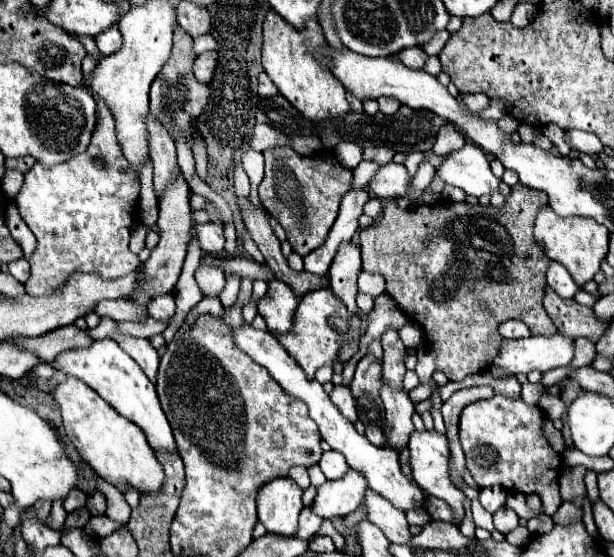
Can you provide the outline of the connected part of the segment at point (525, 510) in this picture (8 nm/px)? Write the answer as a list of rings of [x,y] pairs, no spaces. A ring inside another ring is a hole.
[[[522,493],[509,494],[506,500],[506,506],[512,508],[517,513],[519,518],[523,518],[526,520],[543,514],[543,509],[539,511],[531,511],[527,506],[526,496]]]

